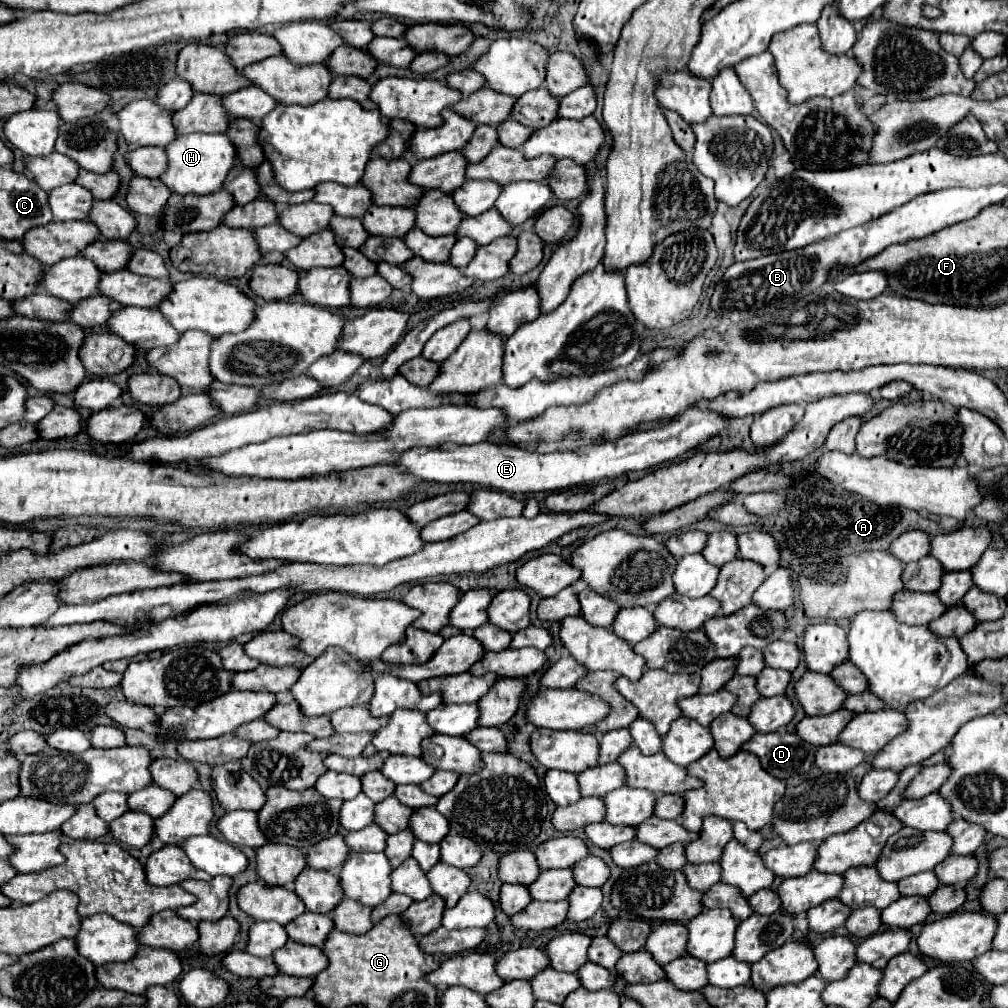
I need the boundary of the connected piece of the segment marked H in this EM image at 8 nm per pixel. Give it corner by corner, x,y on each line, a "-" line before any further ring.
187,134
175,138
165,146
169,156
169,168
161,176
161,182
167,184
175,194
211,194
223,188
223,182
229,170
237,164
235,146
227,134

